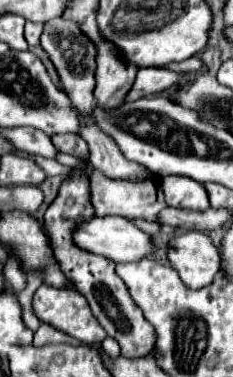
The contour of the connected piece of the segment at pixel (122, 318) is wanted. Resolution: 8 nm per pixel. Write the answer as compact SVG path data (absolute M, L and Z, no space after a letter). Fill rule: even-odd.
M74 169L72 175L68 177L68 181L62 183L58 197L54 199L54 203L48 207L48 211L44 215L54 257L60 263L62 273L88 299L88 305L90 305L92 313L96 315L96 319L100 321L100 325L104 327L104 331L120 343L122 357L130 357L130 359L146 357L154 351L156 331L144 319L140 307L136 307L136 303L132 303L128 289L124 287L124 283L120 283L120 277L114 271L114 263L108 259L100 259L100 255L84 253L72 243L72 229L80 221L84 221L92 215L94 215L94 207L90 203L90 183L80 169Z

